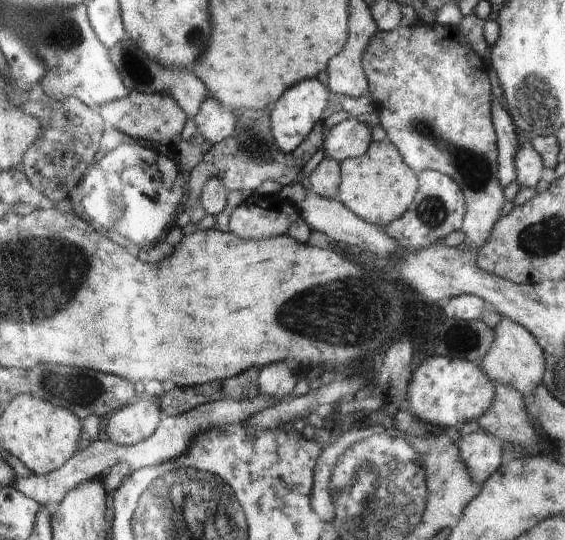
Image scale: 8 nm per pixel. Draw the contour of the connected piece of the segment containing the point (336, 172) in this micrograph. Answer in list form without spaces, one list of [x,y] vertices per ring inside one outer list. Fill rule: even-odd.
[[[324,157],[310,176],[311,192],[323,198],[337,199],[340,193],[340,163]]]

